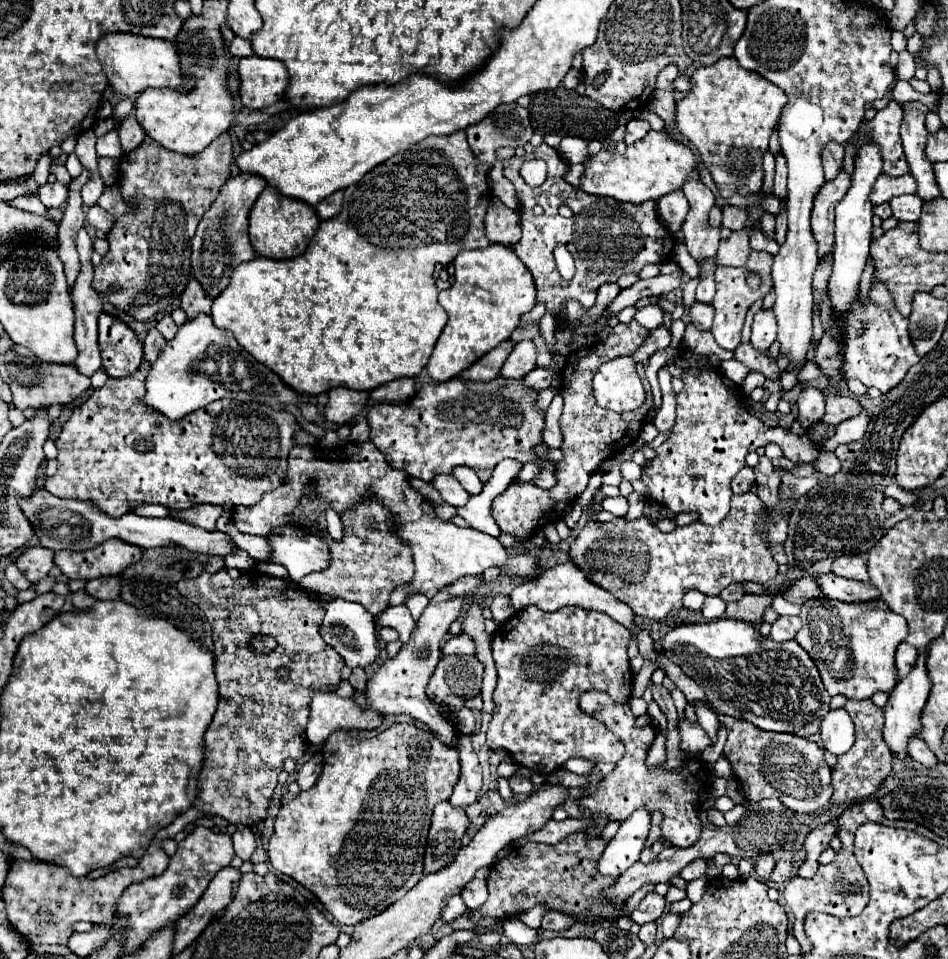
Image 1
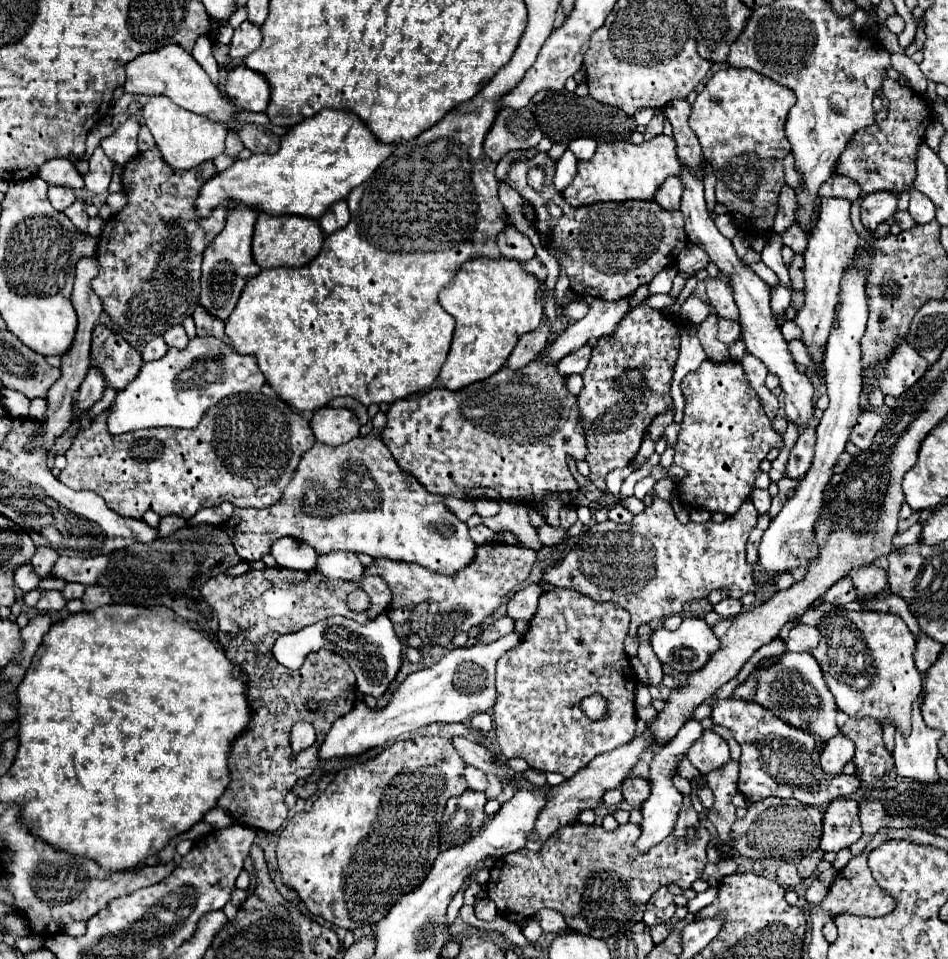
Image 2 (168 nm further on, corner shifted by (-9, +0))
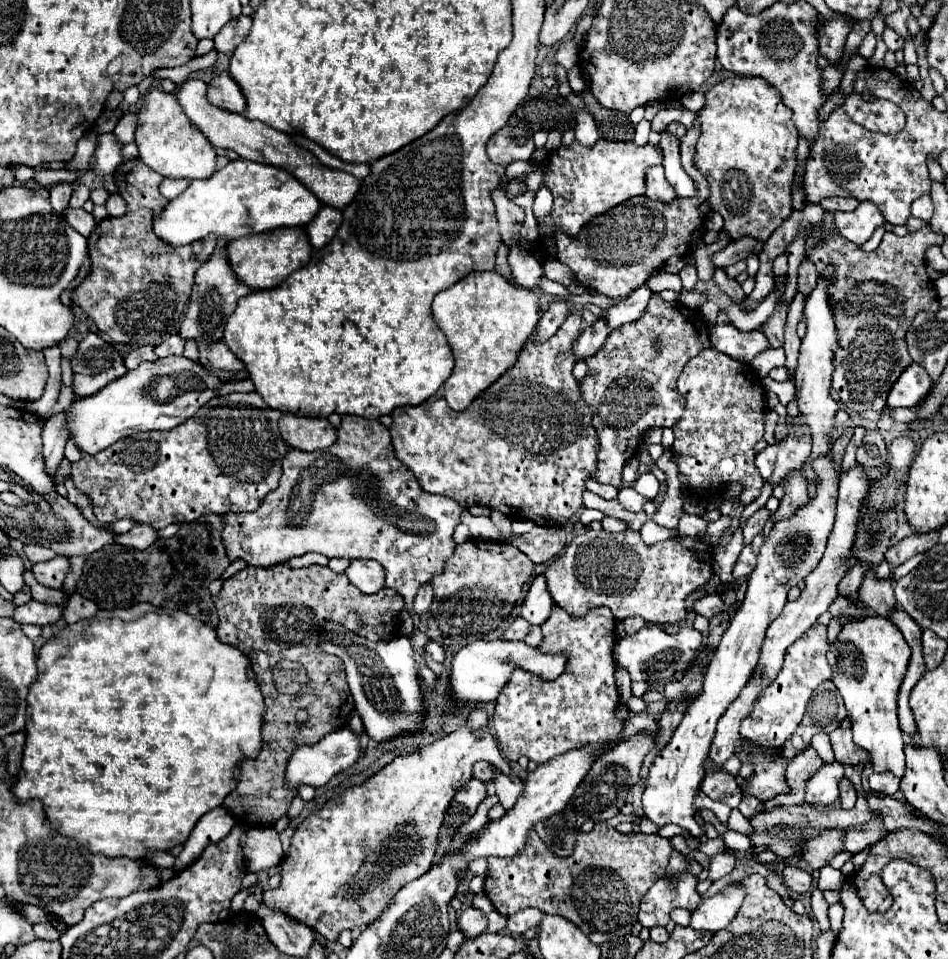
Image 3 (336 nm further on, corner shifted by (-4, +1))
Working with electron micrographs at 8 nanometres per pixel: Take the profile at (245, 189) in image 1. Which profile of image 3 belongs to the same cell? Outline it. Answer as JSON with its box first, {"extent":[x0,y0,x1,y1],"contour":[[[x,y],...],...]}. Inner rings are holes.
{"extent":[178,251,250,343],"contour":[[[216,251],[206,261],[206,265],[200,265],[200,269],[196,271],[194,289],[190,295],[190,305],[188,305],[188,311],[186,311],[186,317],[182,321],[178,335],[182,339],[194,339],[196,343],[218,343],[222,339],[228,317],[234,313],[238,301],[242,297],[246,297],[248,293],[250,293],[250,289],[244,283],[240,283],[234,277],[234,273],[230,271],[226,251]]]}

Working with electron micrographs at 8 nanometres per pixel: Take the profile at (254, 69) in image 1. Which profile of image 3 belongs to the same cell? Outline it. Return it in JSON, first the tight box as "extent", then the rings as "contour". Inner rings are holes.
{"extent":[208,73,246,113],"contour":[[[222,73],[208,83],[208,101],[230,113],[242,113],[246,109],[246,99],[228,73]]]}

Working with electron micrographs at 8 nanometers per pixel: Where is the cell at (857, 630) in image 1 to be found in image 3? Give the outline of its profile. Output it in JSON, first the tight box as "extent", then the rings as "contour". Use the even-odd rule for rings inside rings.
{"extent":[828,617,910,777],"contour":[[[866,617],[844,621],[838,641],[830,645],[828,663],[834,669],[832,683],[844,697],[848,719],[852,721],[854,743],[870,753],[874,773],[890,771],[894,777],[904,773],[904,733],[898,727],[896,699],[902,677],[908,669],[910,647],[898,627],[886,617]]]}

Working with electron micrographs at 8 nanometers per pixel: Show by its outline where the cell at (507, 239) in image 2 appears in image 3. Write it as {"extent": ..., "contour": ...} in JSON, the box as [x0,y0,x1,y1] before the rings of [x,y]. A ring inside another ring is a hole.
{"extent":[508,245,544,289],"contour":[[[520,245],[510,247],[508,263],[512,269],[514,281],[524,289],[540,289],[540,279],[544,277],[544,269],[534,255],[528,255]]]}

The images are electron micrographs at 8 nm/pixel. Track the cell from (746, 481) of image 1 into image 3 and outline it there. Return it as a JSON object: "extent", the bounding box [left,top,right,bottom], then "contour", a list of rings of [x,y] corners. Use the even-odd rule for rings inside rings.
{"extent":[742,507,770,545],"contour":[[[762,507],[760,511],[756,511],[756,513],[754,513],[746,523],[744,523],[744,527],[742,527],[744,545],[752,543],[752,539],[754,539],[758,533],[762,533],[762,527],[764,527],[764,523],[768,521],[768,517],[770,517],[770,511]]]}

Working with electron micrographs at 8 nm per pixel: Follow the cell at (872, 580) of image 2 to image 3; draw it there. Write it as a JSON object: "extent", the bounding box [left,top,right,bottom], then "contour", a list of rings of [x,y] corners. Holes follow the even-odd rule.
{"extent":[858,575,898,619],"contour":[[[870,575],[864,577],[864,583],[858,591],[858,599],[866,605],[866,609],[872,615],[880,615],[880,617],[888,617],[888,619],[890,619],[892,609],[898,605],[890,581],[880,581]]]}

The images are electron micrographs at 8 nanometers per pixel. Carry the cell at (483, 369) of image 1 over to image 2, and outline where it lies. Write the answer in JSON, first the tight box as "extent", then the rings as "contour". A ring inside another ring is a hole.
{"extent":[505,322,551,370],"contour":[[[545,322],[545,324],[541,324],[537,330],[523,334],[523,336],[519,338],[517,346],[513,348],[511,356],[507,358],[505,368],[517,368],[517,370],[519,370],[519,368],[523,368],[525,364],[529,364],[529,362],[535,358],[535,354],[539,354],[539,352],[543,350],[543,346],[545,346],[547,340],[549,340],[549,334],[551,334],[551,322]]]}

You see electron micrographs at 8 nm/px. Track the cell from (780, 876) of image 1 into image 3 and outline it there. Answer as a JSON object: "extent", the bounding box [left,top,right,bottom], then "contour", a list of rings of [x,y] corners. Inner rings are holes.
{"extent":[804,829,846,869],"contour":[[[824,829],[818,837],[810,839],[804,849],[806,863],[812,865],[812,869],[822,869],[830,865],[832,857],[842,851],[846,829]]]}

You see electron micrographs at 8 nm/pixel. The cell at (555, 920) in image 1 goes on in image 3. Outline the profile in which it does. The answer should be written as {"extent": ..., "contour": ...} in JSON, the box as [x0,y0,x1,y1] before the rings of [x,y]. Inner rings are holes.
{"extent":[508,909,542,935],"contour":[[[524,909],[524,911],[518,911],[514,915],[508,917],[508,931],[512,935],[522,935],[526,929],[530,927],[538,927],[540,921],[542,921],[542,913],[538,909]]]}

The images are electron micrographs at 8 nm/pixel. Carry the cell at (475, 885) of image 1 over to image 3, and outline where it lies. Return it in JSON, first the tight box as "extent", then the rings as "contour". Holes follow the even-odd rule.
{"extent":[458,907,488,939],"contour":[[[474,907],[464,909],[460,919],[458,919],[458,931],[462,931],[466,935],[466,939],[480,937],[482,933],[486,933],[486,927],[488,927],[486,915]]]}

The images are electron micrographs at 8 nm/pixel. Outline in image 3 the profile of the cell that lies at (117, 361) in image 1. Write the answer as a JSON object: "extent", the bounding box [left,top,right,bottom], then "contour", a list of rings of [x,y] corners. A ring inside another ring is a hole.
{"extent":[72,333,126,399],"contour":[[[88,333],[82,337],[78,351],[72,357],[72,373],[74,395],[82,399],[94,395],[108,383],[122,377],[126,373],[126,367],[112,345],[102,341],[98,335]]]}

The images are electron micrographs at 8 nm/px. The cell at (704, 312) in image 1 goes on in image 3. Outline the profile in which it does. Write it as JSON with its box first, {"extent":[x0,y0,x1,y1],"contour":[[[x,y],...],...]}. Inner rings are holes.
{"extent":[710,325,770,363],"contour":[[[714,325],[710,329],[712,347],[742,361],[750,363],[758,353],[770,349],[770,343],[760,331],[742,333],[734,325]]]}

